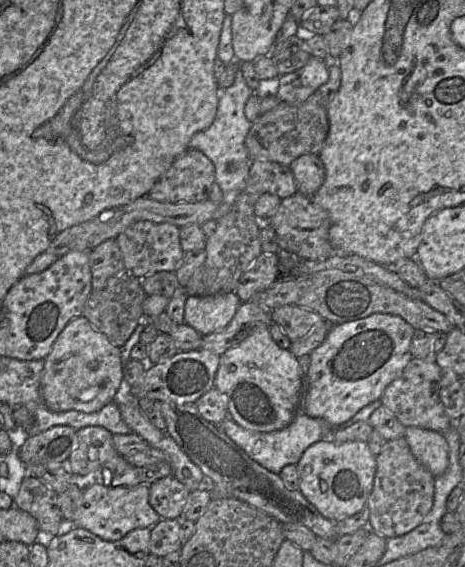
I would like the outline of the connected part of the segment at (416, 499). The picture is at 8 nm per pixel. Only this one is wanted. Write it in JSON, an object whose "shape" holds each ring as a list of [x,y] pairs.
{"shape":[[[404,437],[387,440],[382,451],[376,455],[373,487],[365,502],[369,511],[369,530],[389,538],[405,534],[420,525],[433,506],[434,483],[435,477],[414,457]]]}

